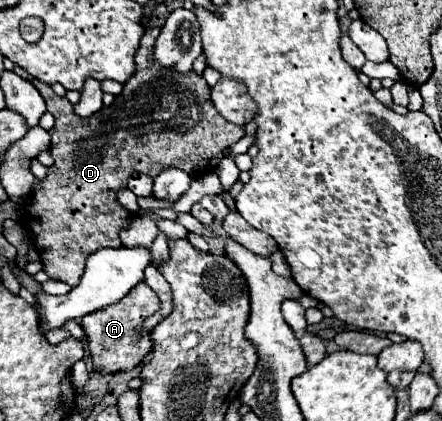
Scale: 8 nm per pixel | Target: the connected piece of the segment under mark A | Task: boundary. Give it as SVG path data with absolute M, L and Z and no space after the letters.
M140 282L118 304L106 306L102 310L84 316L82 328L88 336L88 350L92 356L94 370L100 374L116 374L116 372L128 372L138 364L142 364L152 350L150 332L142 332L144 320L152 316L156 310L160 310L160 300L156 292L148 284Z

